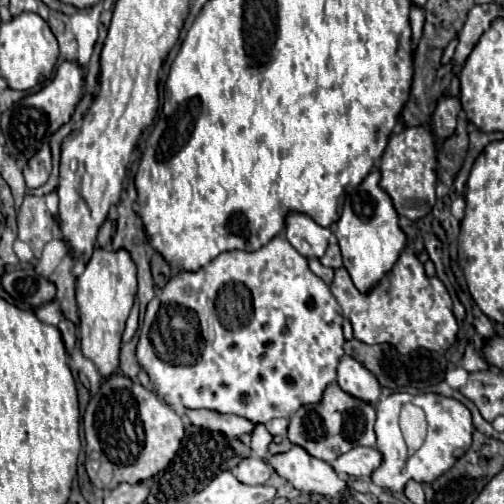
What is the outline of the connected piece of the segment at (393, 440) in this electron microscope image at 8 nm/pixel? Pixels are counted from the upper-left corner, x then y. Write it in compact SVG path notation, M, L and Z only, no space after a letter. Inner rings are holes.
M392 393L390 397L386 397L384 401L378 403L376 411L378 411L378 419L374 425L376 437L378 437L376 447L378 447L378 451L382 451L384 459L382 459L382 467L378 467L378 471L374 471L372 481L374 481L374 485L378 485L382 489L402 491L408 479L414 479L420 483L436 479L438 475L448 471L472 445L474 425L472 425L470 411L456 399L442 397L438 393L424 393L424 395ZM404 403L414 403L418 407L422 407L426 413L426 421L428 421L426 441L410 459L408 459L408 449L406 449L402 431L398 427L398 415L400 415L400 409Z

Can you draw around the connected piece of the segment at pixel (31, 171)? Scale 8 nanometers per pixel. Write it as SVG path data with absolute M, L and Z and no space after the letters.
M44 145L22 169L26 187L28 189L38 189L48 181L48 175L52 171L52 157L50 157L50 147Z

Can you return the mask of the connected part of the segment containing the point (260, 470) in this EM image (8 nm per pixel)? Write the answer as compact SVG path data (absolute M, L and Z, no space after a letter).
M248 457L242 459L236 467L236 479L246 485L262 485L270 477L268 463L262 461L260 457Z

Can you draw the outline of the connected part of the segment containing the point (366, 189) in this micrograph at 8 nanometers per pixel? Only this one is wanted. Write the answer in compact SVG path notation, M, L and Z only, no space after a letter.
M372 171L348 197L344 203L344 211L340 221L336 223L334 229L342 257L344 257L344 267L350 273L356 289L360 293L370 293L380 279L392 271L394 263L406 251L408 247L408 237L400 229L398 223L398 213L388 197L388 193L380 187L380 173Z

